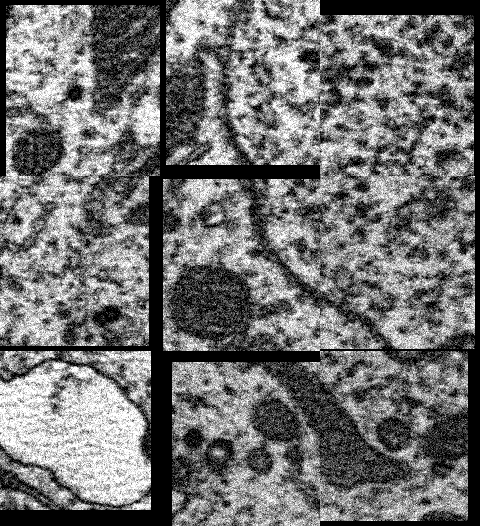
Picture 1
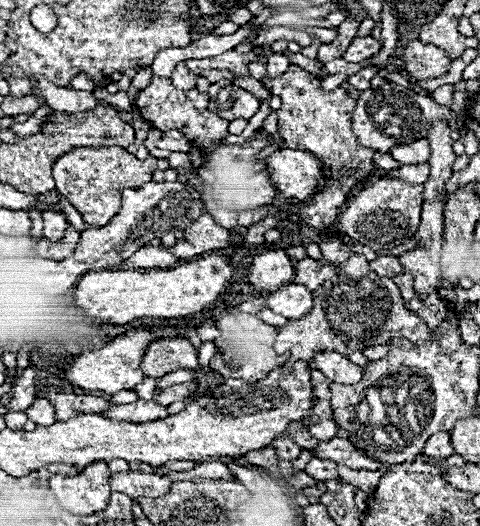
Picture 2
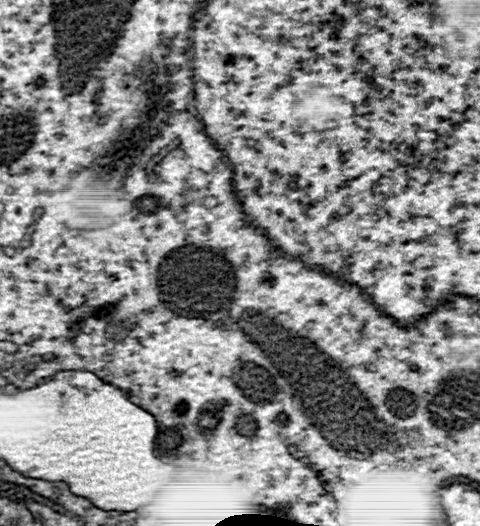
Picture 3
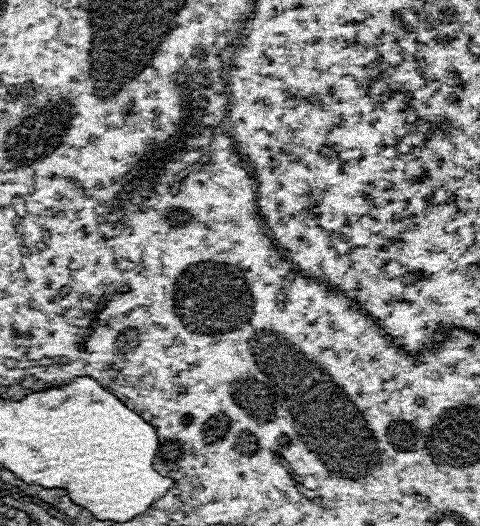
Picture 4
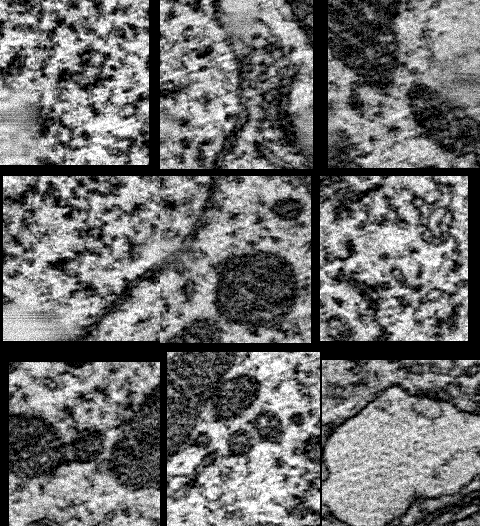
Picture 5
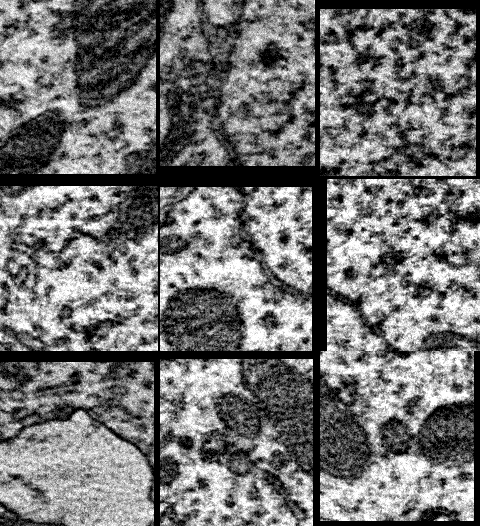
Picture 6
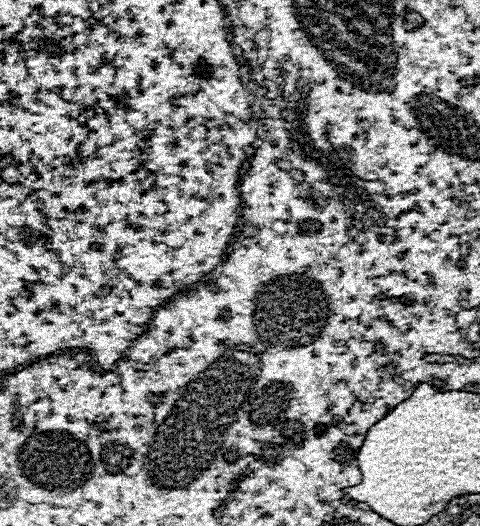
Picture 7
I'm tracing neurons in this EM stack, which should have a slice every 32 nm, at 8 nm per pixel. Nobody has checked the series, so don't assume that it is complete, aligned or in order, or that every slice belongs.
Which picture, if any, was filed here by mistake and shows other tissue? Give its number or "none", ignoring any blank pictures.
2

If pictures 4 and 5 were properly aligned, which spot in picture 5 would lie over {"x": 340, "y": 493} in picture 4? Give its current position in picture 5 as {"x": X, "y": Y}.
{"x": 148, "y": 504}

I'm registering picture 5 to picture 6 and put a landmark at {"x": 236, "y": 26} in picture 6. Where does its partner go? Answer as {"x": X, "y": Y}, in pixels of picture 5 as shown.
{"x": 216, "y": 14}

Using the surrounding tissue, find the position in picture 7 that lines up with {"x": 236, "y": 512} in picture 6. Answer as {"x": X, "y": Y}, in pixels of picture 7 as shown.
{"x": 279, "y": 504}

